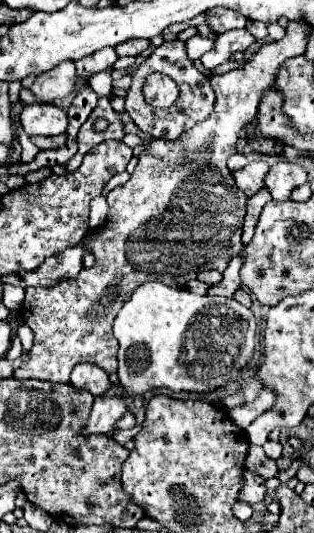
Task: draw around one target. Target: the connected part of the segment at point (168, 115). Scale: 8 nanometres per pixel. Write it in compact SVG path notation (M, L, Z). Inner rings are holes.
M176 39L176 41L162 43L158 49L154 49L154 53L144 63L140 63L140 65L136 65L132 69L132 85L126 91L124 109L128 111L128 115L132 117L136 127L140 131L144 131L146 135L156 137L156 139L176 139L180 135L180 127L194 127L198 121L206 119L208 113L214 111L214 91L210 87L210 79L204 73L200 73L194 67L194 63L188 59L184 41ZM152 71L168 73L178 83L178 87L180 87L180 103L176 103L176 107L152 109L152 107L148 107L148 103L144 103L144 97L140 95L140 85L144 85L144 79Z

